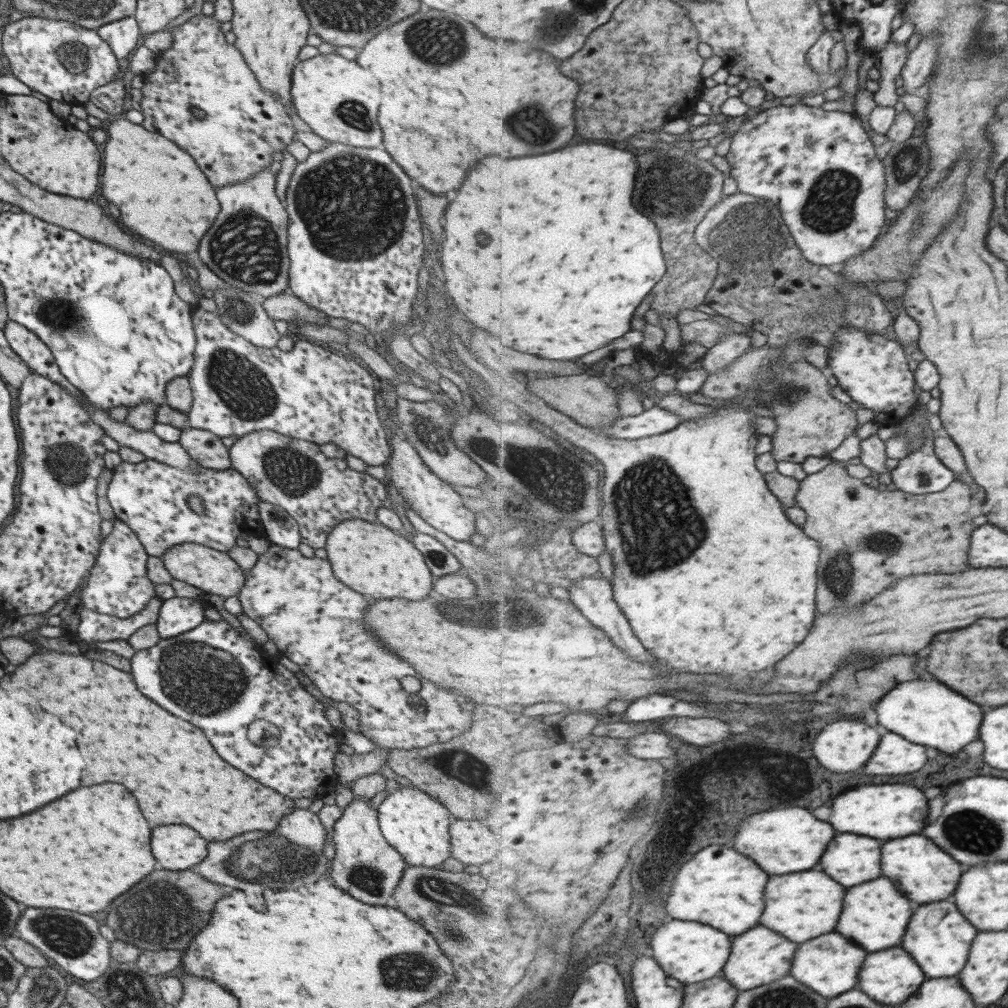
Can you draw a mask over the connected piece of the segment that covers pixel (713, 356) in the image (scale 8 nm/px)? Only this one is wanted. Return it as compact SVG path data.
M731 333L710 349L704 351L701 359L702 367L712 375L717 374L722 368L729 367L746 350L751 348L751 338L746 333Z

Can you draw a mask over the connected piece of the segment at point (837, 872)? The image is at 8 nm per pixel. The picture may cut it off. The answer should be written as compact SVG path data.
M839 834L821 860L823 870L843 886L857 886L883 876L881 840L857 834Z

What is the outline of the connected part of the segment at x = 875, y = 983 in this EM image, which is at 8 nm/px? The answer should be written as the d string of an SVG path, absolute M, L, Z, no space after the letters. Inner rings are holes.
M893 948L893 950L869 954L869 958L865 960L865 970L861 970L859 988L865 990L865 994L869 994L877 1002L883 1002L889 1006L899 1006L899 1004L907 1002L921 988L921 984L925 980L927 980L927 976L923 974L921 966L909 956L909 952L903 948Z

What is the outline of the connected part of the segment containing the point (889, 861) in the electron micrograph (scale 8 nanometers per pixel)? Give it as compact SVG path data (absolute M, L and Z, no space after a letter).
M921 834L887 842L883 846L883 866L885 866L885 876L893 878L897 886L905 886L907 898L919 904L931 904L951 898L965 872L961 862L957 862L951 854L947 854L933 840Z

